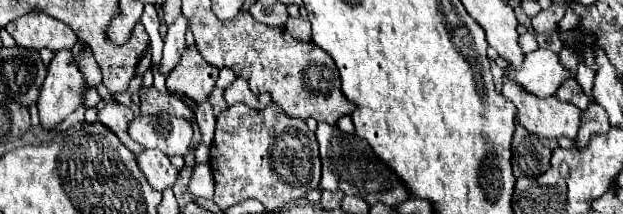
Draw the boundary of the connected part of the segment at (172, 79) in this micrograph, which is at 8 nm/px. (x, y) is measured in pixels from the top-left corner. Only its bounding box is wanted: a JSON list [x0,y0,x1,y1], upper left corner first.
[166,46,218,146]

